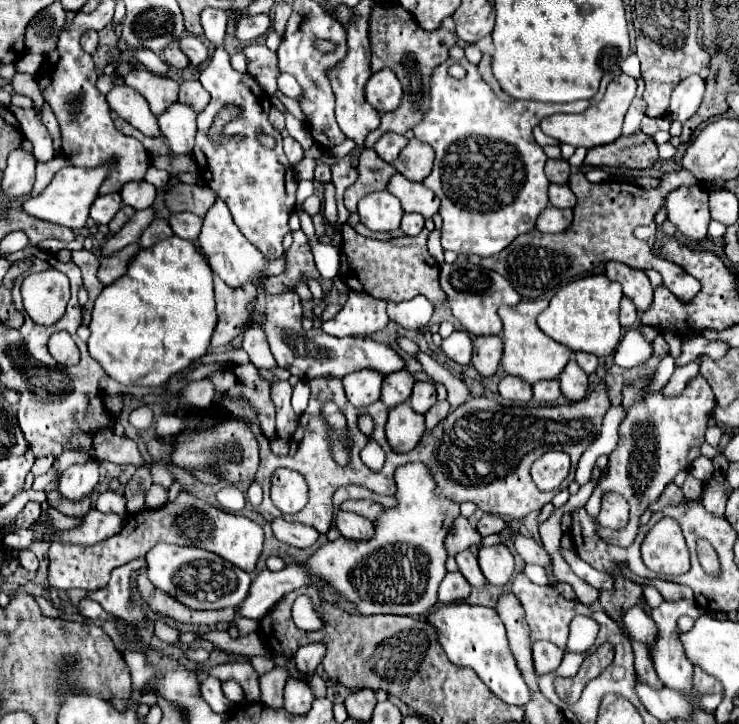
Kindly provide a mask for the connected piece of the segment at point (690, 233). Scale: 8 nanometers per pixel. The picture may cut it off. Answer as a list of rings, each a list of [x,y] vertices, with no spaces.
[[[695,184],[693,188],[677,188],[667,196],[665,208],[669,222],[691,242],[701,242],[707,236],[709,224],[709,192],[705,186]]]

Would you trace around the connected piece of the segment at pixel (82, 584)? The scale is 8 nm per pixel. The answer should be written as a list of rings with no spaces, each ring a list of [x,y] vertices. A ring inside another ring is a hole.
[[[181,490],[179,496],[173,502],[163,504],[161,508],[155,510],[141,510],[137,514],[129,514],[121,532],[91,544],[65,544],[65,542],[53,542],[49,548],[49,583],[50,599],[54,606],[63,611],[60,603],[59,588],[83,588],[83,590],[101,590],[107,586],[111,572],[117,566],[127,564],[133,558],[145,556],[155,544],[165,542],[165,544],[175,544],[175,546],[195,546],[209,550],[213,554],[219,554],[221,558],[229,560],[237,568],[245,572],[253,572],[255,564],[261,556],[263,550],[263,530],[257,522],[245,518],[245,516],[235,516],[231,512],[225,512],[221,508],[211,506],[209,502],[193,496],[187,490]]]

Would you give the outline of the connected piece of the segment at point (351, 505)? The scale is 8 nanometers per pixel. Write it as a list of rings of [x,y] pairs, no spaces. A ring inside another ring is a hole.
[[[347,500],[341,504],[341,510],[361,514],[373,522],[383,514],[383,506],[377,502],[371,502],[371,500]]]

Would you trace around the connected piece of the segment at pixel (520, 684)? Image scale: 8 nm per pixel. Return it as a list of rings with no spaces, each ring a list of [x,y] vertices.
[[[467,602],[445,604],[427,614],[427,622],[437,630],[439,644],[445,650],[447,658],[457,666],[473,668],[497,698],[517,706],[523,706],[529,700],[529,688],[511,656],[505,626],[493,608],[471,606]]]

